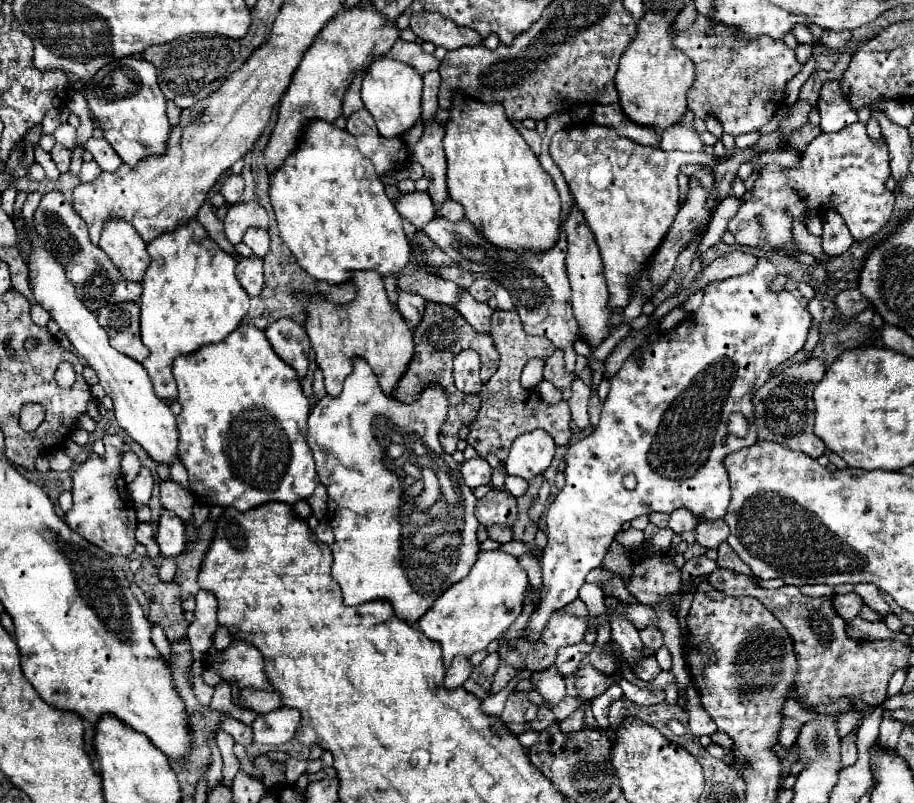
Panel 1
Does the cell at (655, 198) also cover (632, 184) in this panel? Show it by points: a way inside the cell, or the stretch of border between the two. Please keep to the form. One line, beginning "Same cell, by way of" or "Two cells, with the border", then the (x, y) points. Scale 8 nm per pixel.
Same cell, by way of (643, 192)

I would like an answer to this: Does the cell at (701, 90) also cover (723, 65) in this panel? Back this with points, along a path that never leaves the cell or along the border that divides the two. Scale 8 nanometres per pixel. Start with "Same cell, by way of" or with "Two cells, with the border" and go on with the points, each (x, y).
Same cell, by way of (710, 72)

